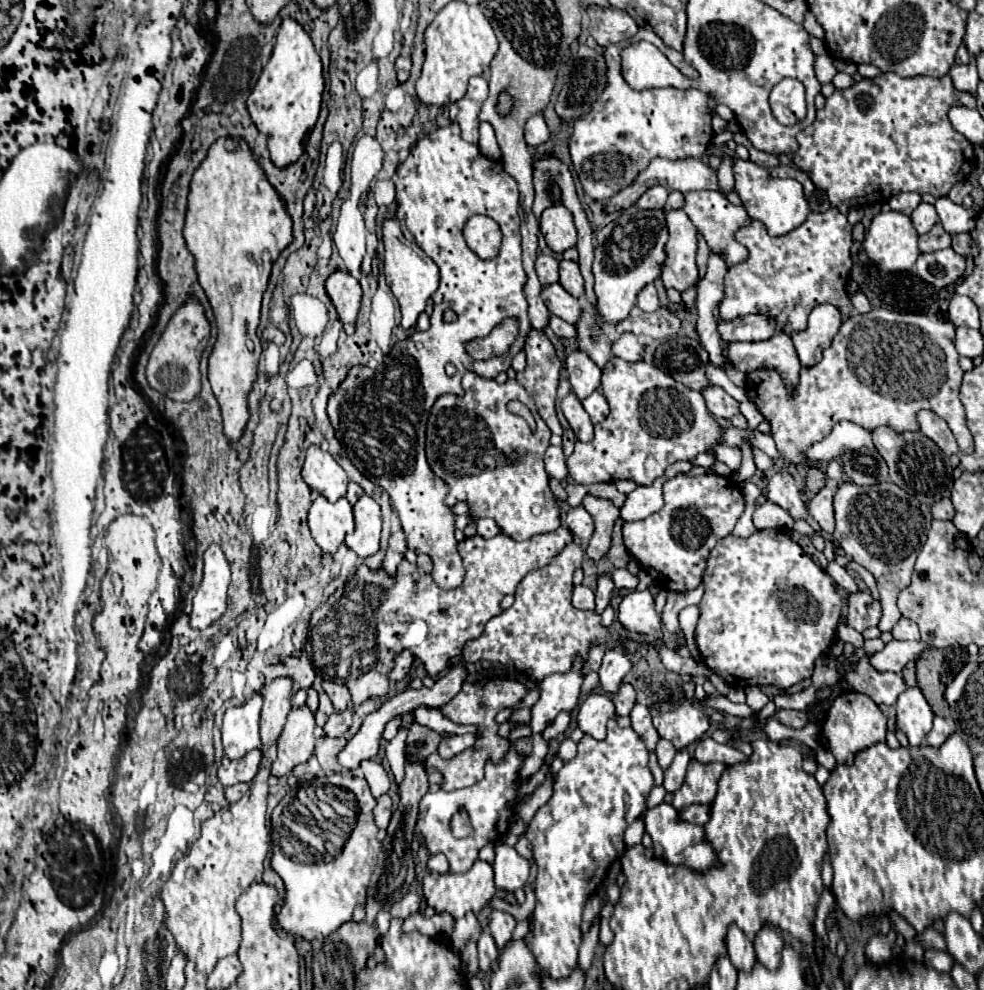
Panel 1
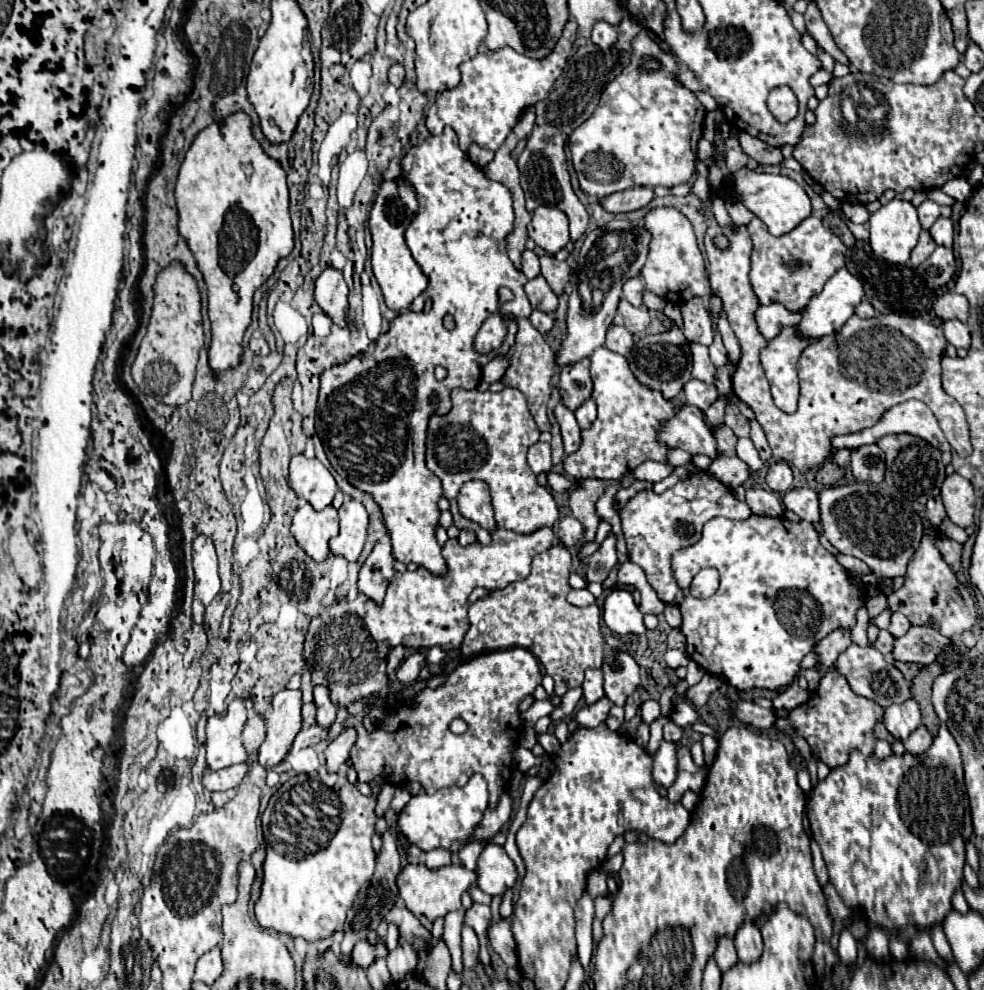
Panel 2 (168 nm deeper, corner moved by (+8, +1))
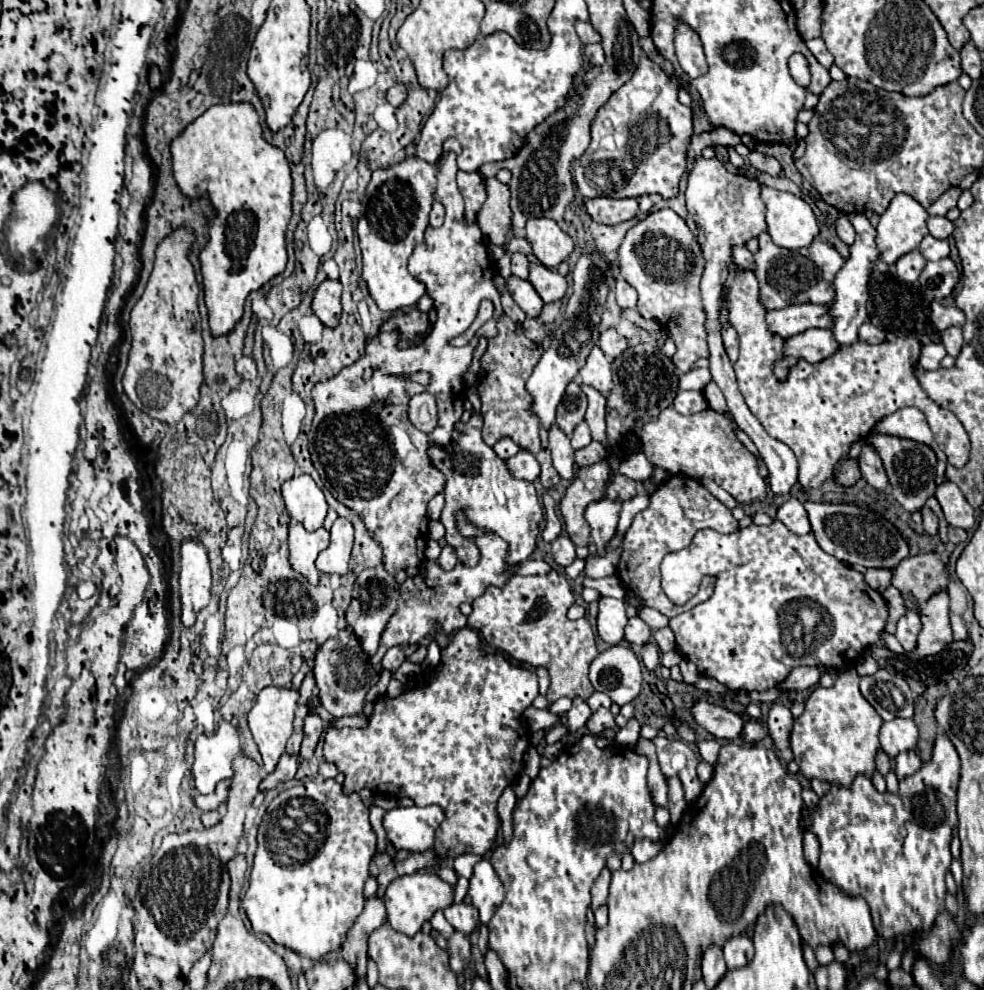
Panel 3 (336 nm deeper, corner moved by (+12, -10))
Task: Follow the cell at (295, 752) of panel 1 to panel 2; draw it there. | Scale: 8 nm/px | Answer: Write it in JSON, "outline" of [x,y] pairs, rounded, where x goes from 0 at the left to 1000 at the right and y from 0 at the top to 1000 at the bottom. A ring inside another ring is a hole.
{"outline":[[[290,695],[275,703],[275,715],[269,721],[269,735],[271,735],[271,743],[263,758],[263,770],[269,776],[273,776],[273,774],[282,774],[292,764],[302,739],[306,737],[306,697]]]}

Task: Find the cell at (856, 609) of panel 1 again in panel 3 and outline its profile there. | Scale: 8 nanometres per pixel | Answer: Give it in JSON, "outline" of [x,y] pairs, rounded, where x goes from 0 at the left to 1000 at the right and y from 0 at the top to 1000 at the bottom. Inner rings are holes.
{"outline":[[[810,674],[802,684],[792,692],[796,698],[820,698],[832,690],[836,676],[832,674]]]}

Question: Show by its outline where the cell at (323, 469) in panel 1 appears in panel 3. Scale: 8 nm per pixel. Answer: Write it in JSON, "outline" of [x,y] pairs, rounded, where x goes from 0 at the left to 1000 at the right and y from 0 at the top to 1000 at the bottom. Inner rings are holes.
{"outline":[[[302,480],[288,488],[288,504],[294,520],[308,528],[312,536],[328,532],[332,520],[330,498],[322,492],[316,480]]]}

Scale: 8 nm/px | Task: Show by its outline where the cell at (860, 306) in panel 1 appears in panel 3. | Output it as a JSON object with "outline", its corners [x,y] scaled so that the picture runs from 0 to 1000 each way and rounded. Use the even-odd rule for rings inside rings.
{"outline":[[[879,324],[879,326],[873,330],[873,342],[887,346],[887,344],[899,344],[899,338],[897,338],[897,334],[893,334],[885,324]]]}

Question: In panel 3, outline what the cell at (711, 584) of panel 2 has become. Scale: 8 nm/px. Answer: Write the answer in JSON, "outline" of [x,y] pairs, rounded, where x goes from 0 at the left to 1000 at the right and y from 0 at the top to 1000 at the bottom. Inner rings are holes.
{"outline":[[[690,480],[682,482],[680,486],[672,488],[672,492],[662,500],[662,510],[655,516],[649,516],[641,532],[637,534],[635,544],[633,544],[631,567],[627,571],[629,585],[660,613],[668,615],[670,619],[676,619],[680,625],[690,621],[692,615],[698,617],[718,607],[727,597],[727,583],[714,585],[710,599],[704,605],[700,605],[694,613],[688,613],[678,605],[678,601],[672,595],[672,583],[670,583],[670,571],[674,563],[682,557],[690,557],[698,553],[704,540],[710,534],[718,534],[718,532],[731,538],[745,538],[751,534],[751,526],[743,520],[743,514],[739,514],[733,506],[729,506],[710,486],[700,484],[700,482],[690,482]]]}

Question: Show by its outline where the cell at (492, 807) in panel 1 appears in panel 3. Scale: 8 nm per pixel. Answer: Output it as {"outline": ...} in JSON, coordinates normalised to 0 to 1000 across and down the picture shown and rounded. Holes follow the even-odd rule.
{"outline":[[[446,813],[403,815],[391,821],[389,835],[401,858],[432,862],[442,852],[442,839],[452,827]]]}

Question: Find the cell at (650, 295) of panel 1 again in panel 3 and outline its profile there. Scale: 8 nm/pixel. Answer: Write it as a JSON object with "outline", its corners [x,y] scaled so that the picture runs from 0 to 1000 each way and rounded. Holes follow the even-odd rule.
{"outline":[[[633,280],[625,284],[625,298],[627,298],[627,308],[631,312],[647,310],[647,294]]]}

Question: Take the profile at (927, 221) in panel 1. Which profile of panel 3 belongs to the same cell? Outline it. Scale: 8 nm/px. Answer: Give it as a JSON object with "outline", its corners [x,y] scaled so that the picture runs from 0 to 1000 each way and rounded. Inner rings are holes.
{"outline":[[[944,219],[942,229],[944,229],[944,235],[952,241],[962,241],[968,235],[968,225],[962,223],[960,219]]]}

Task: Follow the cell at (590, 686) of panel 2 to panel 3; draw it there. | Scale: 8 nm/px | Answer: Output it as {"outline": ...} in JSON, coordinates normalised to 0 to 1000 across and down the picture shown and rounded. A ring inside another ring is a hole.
{"outline":[[[584,704],[582,714],[576,718],[576,734],[578,734],[578,738],[590,736],[597,730],[599,724],[601,724],[601,714],[597,712],[597,708],[592,704]]]}

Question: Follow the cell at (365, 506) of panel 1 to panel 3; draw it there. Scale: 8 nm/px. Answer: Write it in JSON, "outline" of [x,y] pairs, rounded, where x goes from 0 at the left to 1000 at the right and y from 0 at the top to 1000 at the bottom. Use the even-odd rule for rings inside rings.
{"outline":[[[345,522],[336,532],[336,551],[322,563],[322,575],[328,579],[351,581],[355,577],[357,555],[359,555],[359,530],[355,524]]]}

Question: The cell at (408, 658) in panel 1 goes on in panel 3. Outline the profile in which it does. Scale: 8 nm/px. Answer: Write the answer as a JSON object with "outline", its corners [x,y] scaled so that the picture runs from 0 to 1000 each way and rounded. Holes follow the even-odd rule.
{"outline":[[[397,654],[397,656],[391,660],[391,664],[389,664],[389,674],[391,674],[393,678],[403,678],[405,672],[408,672],[412,666],[414,666],[414,664],[412,664],[412,660],[410,660],[408,654]]]}

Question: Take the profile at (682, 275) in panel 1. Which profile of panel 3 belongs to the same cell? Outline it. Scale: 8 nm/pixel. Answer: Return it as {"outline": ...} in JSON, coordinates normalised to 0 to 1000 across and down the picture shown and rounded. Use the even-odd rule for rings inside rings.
{"outline":[[[672,211],[662,217],[658,217],[653,223],[649,223],[639,235],[635,237],[631,249],[629,249],[629,268],[631,278],[637,282],[639,288],[643,288],[649,296],[647,312],[655,322],[666,322],[674,328],[674,332],[680,334],[682,342],[688,348],[688,357],[684,359],[684,367],[690,371],[692,377],[704,375],[708,363],[718,361],[718,344],[716,344],[716,314],[712,308],[712,296],[710,296],[710,282],[714,274],[714,260],[706,258],[706,241],[698,229],[698,225],[684,213],[684,211]],[[682,247],[690,247],[698,262],[696,276],[692,280],[688,278],[684,268],[688,260],[688,252],[682,252]]]}

